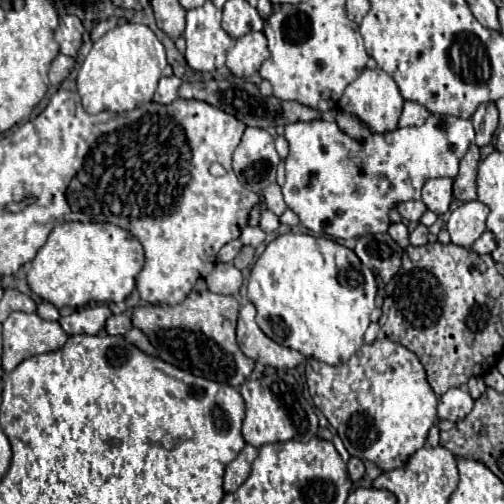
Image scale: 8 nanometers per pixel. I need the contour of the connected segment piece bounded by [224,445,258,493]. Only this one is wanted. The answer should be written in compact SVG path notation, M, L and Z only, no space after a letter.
M246 445L240 455L226 467L224 473L224 491L226 493L234 493L250 475L250 467L252 461L258 457L258 449L252 445Z

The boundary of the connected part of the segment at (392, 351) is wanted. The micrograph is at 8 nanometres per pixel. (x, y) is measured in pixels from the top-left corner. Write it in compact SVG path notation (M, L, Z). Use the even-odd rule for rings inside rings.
M388 337L362 345L348 363L336 367L308 359L306 379L314 405L338 431L348 453L376 463L382 471L400 467L414 451L422 449L428 429L436 421L438 399L426 381L422 363L412 351Z

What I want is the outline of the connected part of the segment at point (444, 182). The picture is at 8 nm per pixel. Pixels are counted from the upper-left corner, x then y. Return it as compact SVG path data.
M430 179L422 189L422 199L428 209L432 209L436 215L442 215L452 205L452 179Z

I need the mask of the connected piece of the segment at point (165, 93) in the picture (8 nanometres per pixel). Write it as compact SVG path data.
M162 77L160 79L160 83L158 83L158 89L156 89L156 93L154 93L154 99L152 101L156 101L156 103L162 103L162 105L168 105L168 103L172 103L178 95L178 87L180 87L180 79L178 77Z

